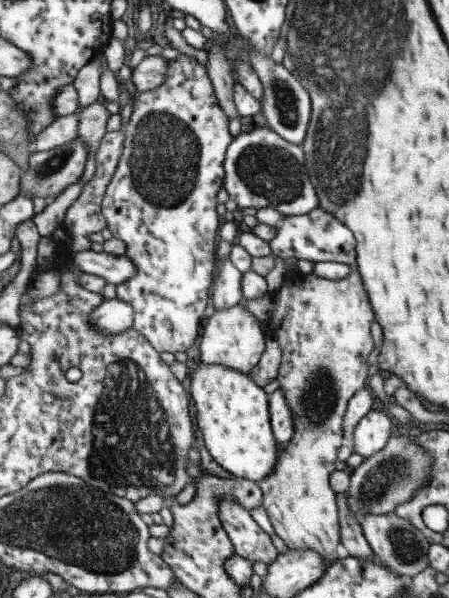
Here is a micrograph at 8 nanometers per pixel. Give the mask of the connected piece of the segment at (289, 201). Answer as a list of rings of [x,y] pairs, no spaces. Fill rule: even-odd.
[[[269,126],[254,127],[233,137],[225,153],[223,188],[240,210],[272,207],[282,215],[307,215],[321,208],[321,200],[306,167],[303,146],[289,143]]]

